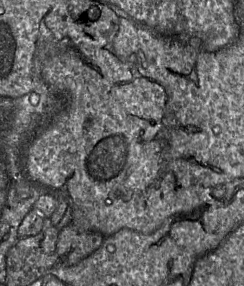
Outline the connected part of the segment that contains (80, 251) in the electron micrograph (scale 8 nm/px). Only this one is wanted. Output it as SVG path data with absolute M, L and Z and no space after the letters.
M70 223L59 231L56 244L58 264L73 266L97 251L104 241L101 233L84 231Z

